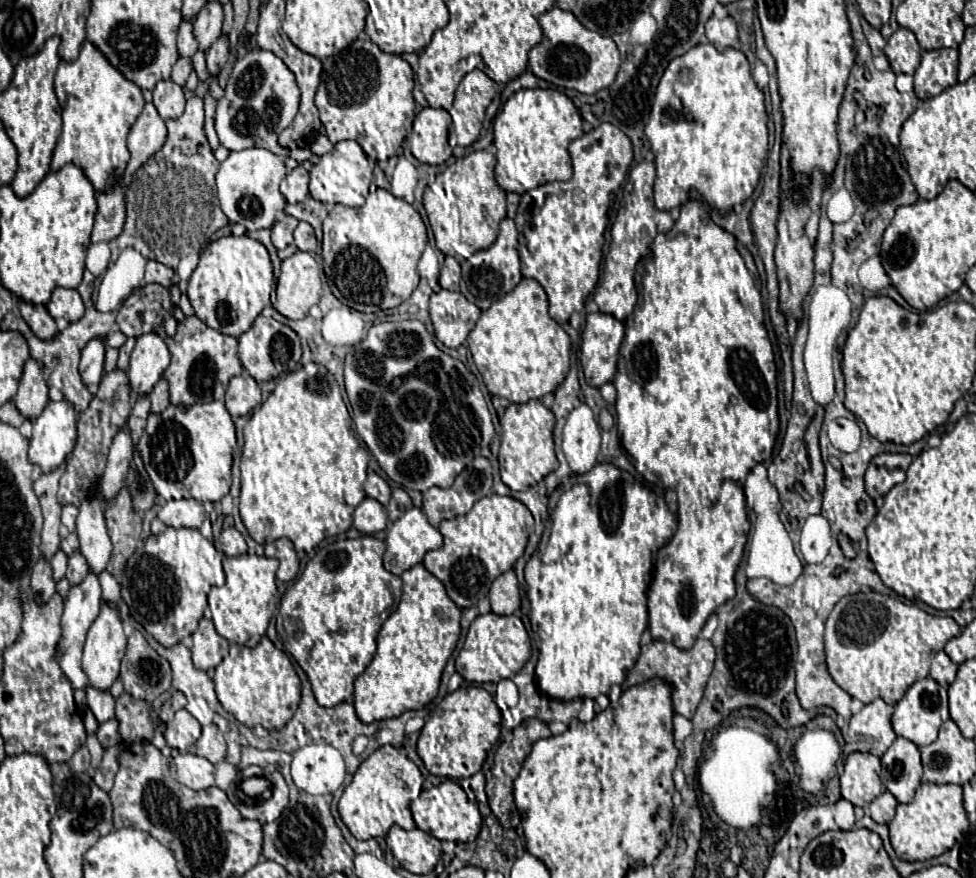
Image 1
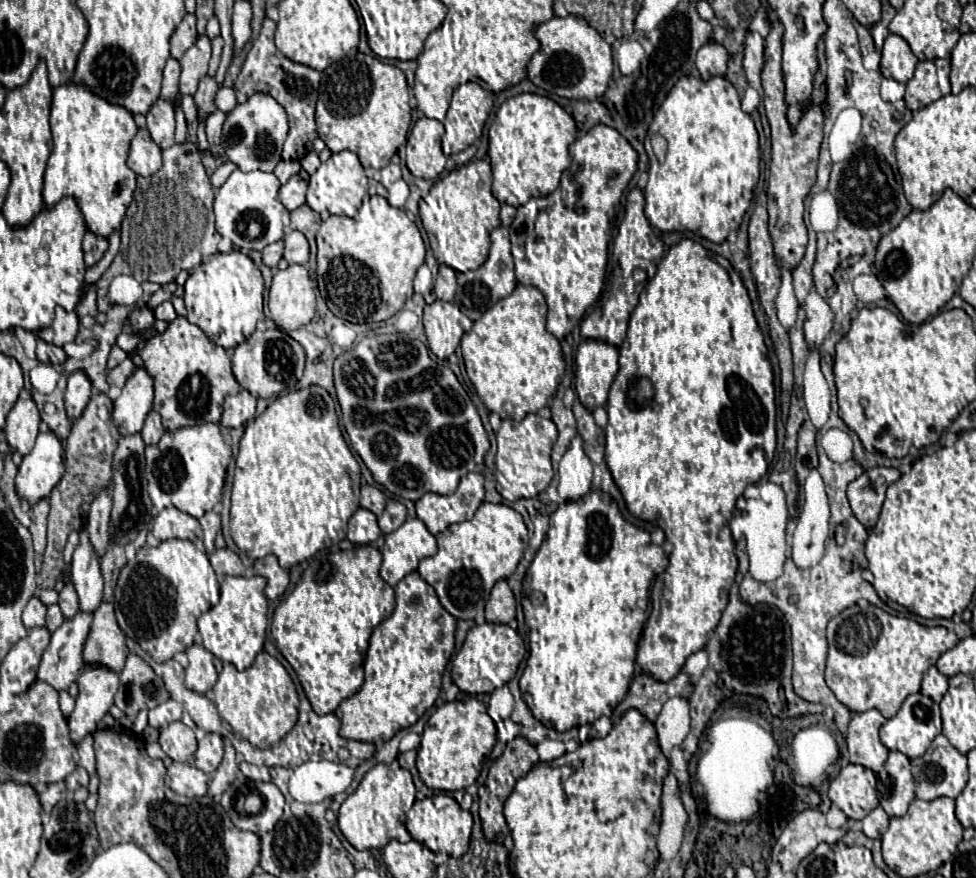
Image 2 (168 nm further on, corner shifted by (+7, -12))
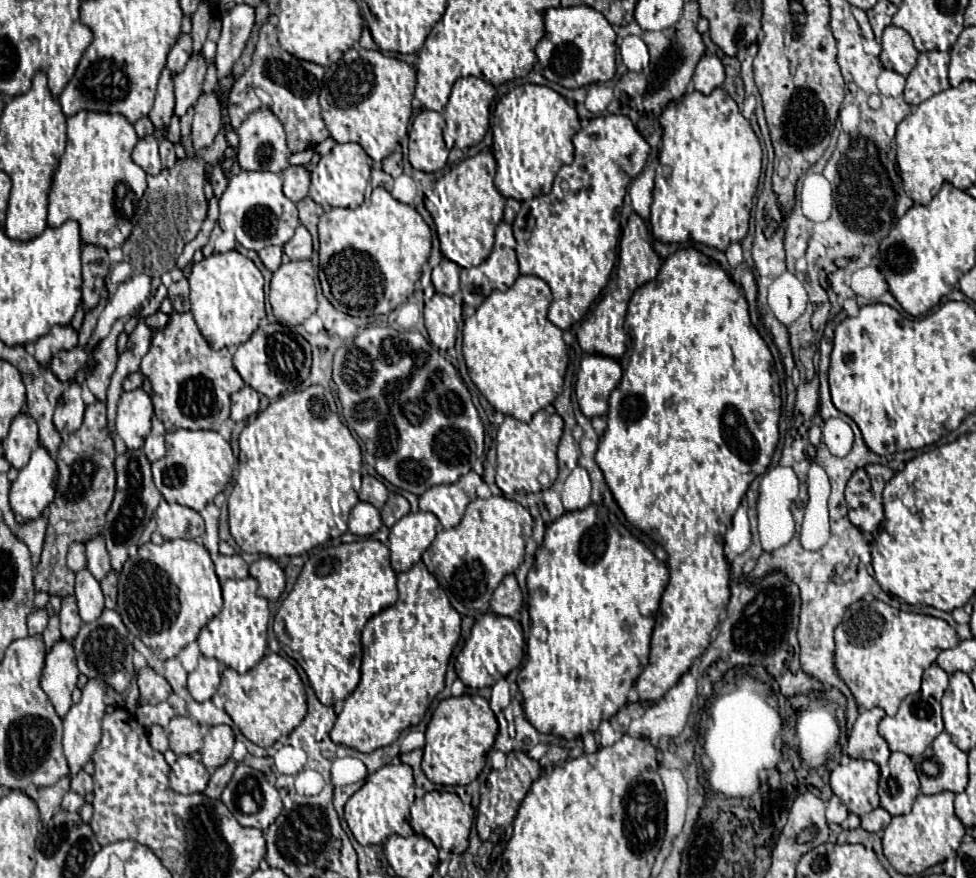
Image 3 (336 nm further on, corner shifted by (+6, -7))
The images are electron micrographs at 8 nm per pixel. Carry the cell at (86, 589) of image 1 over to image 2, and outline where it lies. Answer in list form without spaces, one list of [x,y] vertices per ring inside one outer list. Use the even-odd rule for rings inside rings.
[[[78,611],[52,633],[52,641],[42,655],[38,679],[56,691],[68,689],[84,667],[84,643],[92,625],[92,613]]]

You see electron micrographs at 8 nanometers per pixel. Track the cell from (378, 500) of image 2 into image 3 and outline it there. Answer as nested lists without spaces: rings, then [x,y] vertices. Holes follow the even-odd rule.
[[[369,474],[363,476],[363,486],[361,486],[361,492],[359,492],[359,498],[363,502],[373,504],[375,508],[383,508],[387,494],[389,494],[389,490],[381,480],[377,480],[375,476],[369,476]]]

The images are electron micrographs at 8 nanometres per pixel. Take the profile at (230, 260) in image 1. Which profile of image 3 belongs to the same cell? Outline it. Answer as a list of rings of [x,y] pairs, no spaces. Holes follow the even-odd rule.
[[[237,250],[227,254],[211,254],[193,264],[191,284],[191,314],[211,348],[239,346],[251,338],[259,320],[265,318],[264,278],[259,268]]]

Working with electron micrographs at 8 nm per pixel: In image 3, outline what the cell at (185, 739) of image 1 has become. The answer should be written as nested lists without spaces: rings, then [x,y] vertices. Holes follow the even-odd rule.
[[[177,716],[169,722],[167,728],[169,734],[169,748],[177,754],[195,754],[203,746],[201,728],[197,722],[193,722],[189,716]]]

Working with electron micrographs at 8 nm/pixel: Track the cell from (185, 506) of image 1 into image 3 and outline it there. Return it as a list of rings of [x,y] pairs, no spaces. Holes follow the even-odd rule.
[[[163,500],[157,508],[155,518],[157,518],[157,530],[165,540],[177,540],[177,538],[195,540],[205,532],[201,514],[181,504],[169,504]]]

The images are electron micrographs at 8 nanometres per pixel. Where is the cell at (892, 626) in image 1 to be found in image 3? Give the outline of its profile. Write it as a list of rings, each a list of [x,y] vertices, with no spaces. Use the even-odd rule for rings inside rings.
[[[877,598],[855,602],[835,630],[835,666],[863,708],[883,708],[895,716],[901,700],[919,692],[921,674],[941,650],[955,648],[955,630],[941,618],[903,612]]]

